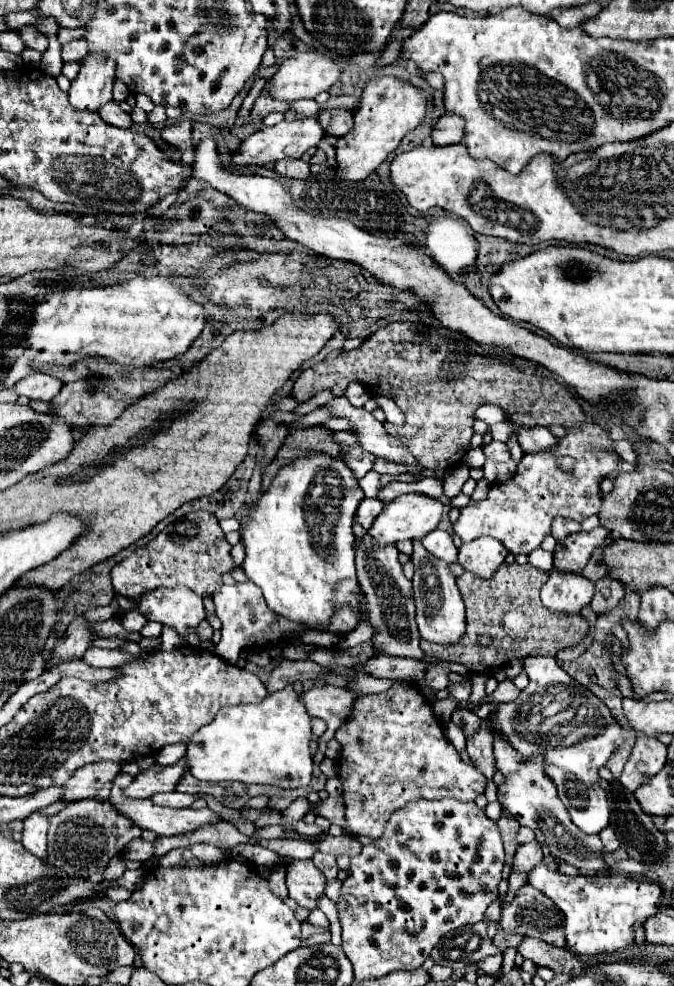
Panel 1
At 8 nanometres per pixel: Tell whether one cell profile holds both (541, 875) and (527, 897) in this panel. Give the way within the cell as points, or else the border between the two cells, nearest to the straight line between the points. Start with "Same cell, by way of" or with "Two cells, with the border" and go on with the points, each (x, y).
Two cells, with the border (527, 883), (540, 890), (548, 898), (551, 898), (552, 902), (562, 910), (566, 947)

